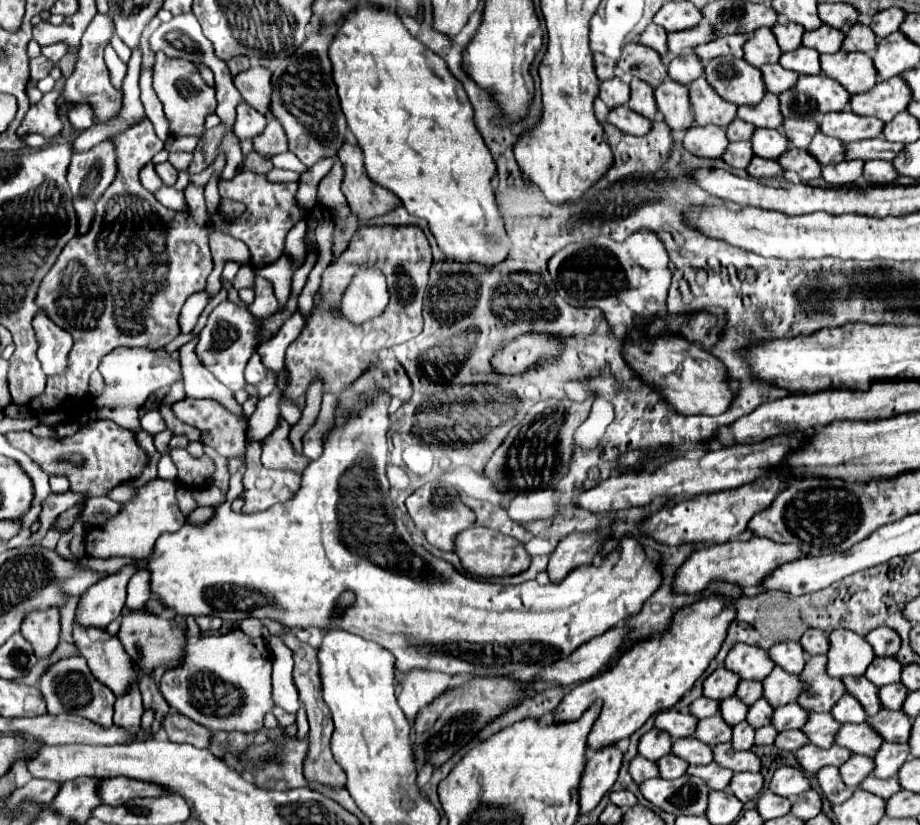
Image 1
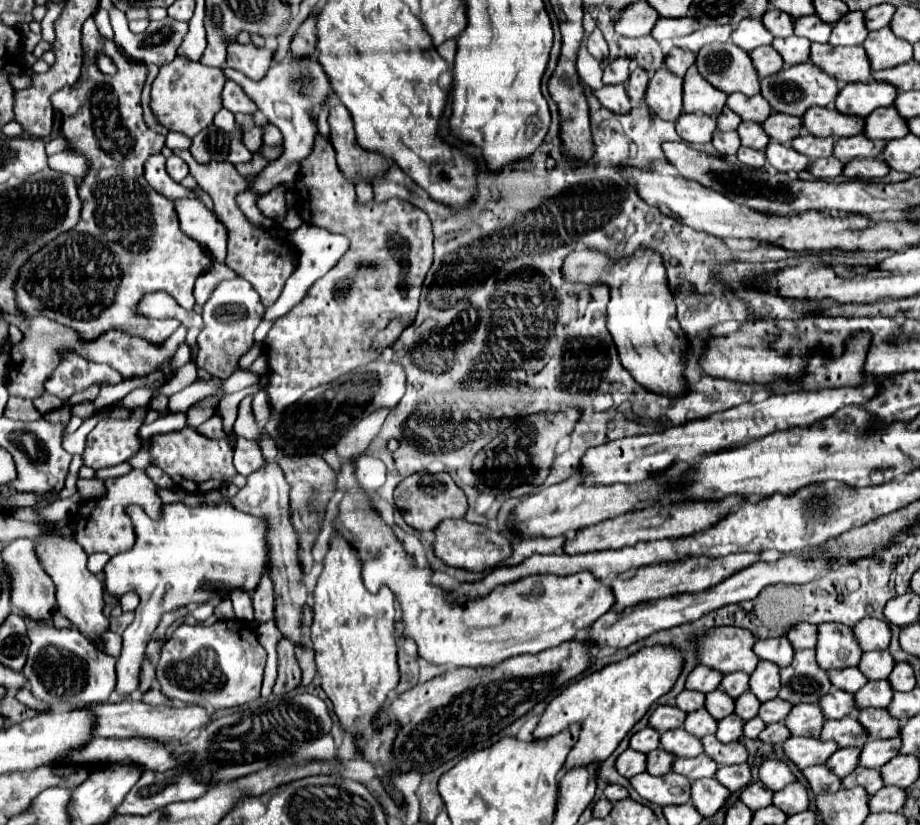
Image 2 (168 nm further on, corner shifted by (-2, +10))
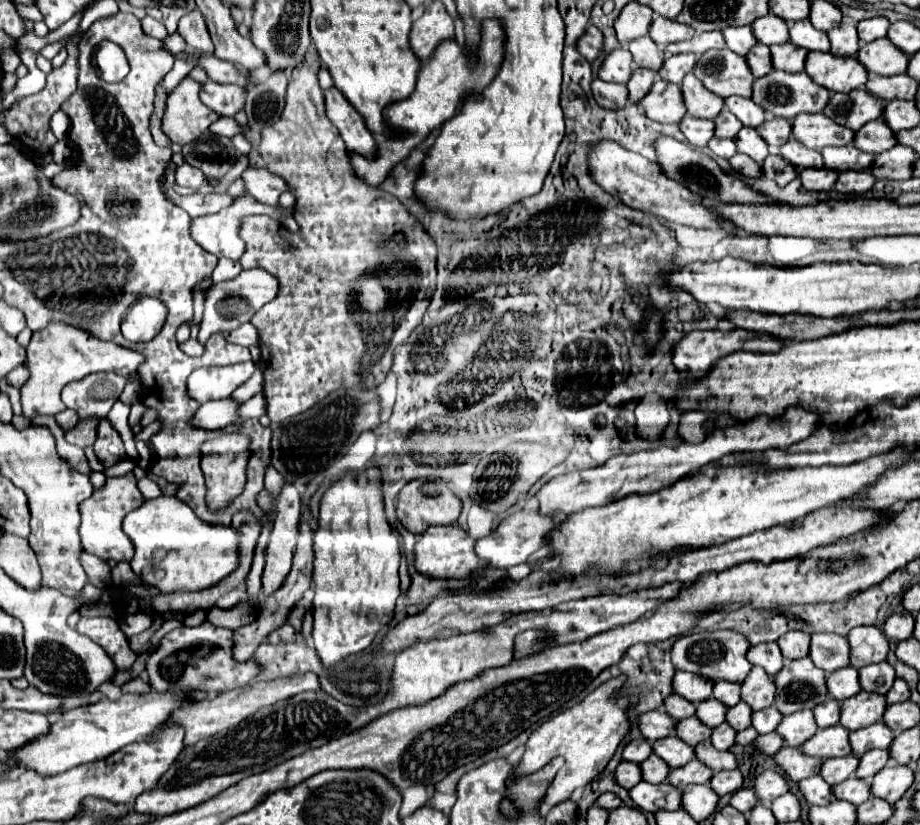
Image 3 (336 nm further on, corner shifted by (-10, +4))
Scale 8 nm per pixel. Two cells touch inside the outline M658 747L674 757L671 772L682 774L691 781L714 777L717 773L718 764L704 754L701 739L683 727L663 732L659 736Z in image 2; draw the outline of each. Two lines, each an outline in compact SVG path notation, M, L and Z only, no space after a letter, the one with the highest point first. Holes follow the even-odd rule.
M683 727L663 732L659 736L658 747L674 758L693 758L704 753L701 739L689 734Z
M704 753L693 758L674 758L671 772L682 774L695 781L701 778L714 777L717 773L718 764Z

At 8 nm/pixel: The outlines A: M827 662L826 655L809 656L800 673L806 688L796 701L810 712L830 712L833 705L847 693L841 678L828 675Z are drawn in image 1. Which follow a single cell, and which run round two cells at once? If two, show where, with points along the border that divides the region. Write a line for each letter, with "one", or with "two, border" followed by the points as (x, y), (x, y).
A: one

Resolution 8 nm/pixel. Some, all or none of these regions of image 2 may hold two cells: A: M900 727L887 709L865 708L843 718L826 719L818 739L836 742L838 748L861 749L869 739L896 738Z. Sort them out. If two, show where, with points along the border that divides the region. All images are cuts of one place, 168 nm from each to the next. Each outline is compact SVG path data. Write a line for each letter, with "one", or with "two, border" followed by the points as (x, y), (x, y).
A: two, border (855, 714), (856, 719), (870, 738)

